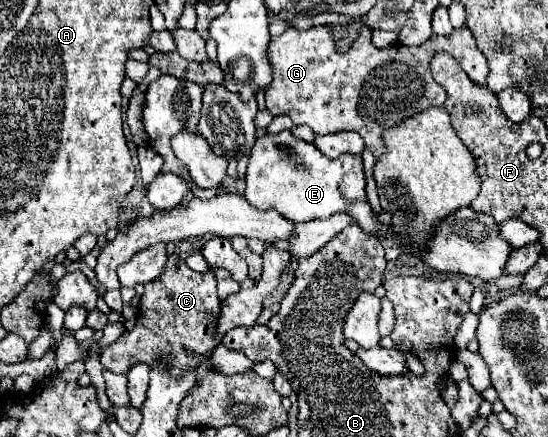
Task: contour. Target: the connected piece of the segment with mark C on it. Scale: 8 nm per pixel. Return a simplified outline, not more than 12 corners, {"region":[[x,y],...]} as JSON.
{"region":[[170,255],[108,371],[162,361],[178,377],[214,351],[214,273]]}

